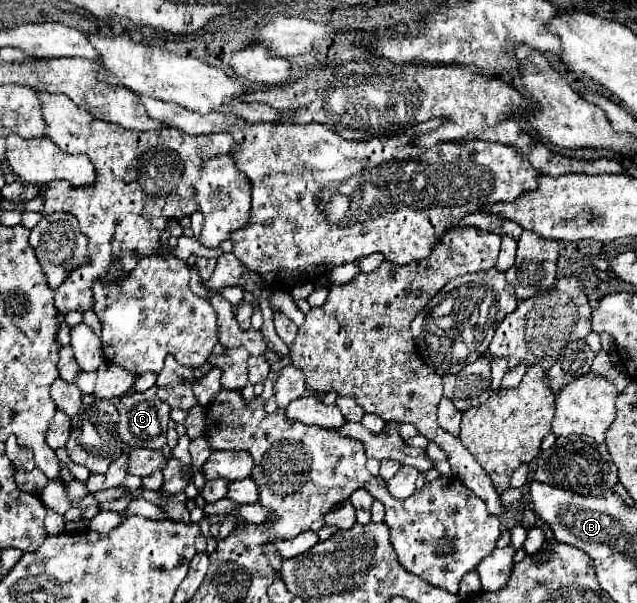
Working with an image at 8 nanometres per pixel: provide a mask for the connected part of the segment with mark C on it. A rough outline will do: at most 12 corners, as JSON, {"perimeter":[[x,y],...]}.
{"perimeter":[[156,387],[116,405],[130,447],[162,449],[170,407]]}

